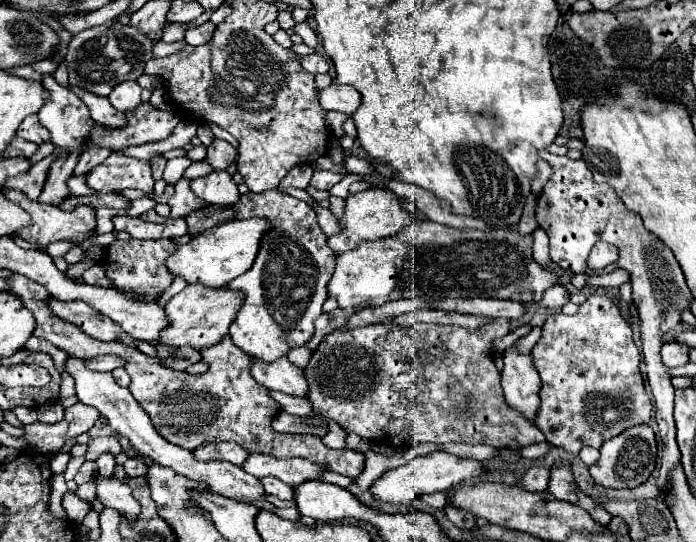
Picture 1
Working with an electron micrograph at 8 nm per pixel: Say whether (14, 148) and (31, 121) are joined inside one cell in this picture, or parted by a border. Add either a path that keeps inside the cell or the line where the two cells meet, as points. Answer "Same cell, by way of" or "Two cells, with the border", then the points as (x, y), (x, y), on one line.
Two cells, with the border (17, 135), (24, 138), (24, 140), (35, 142), (38, 145)

